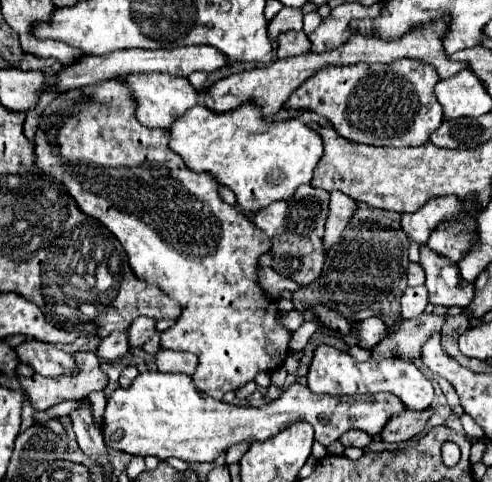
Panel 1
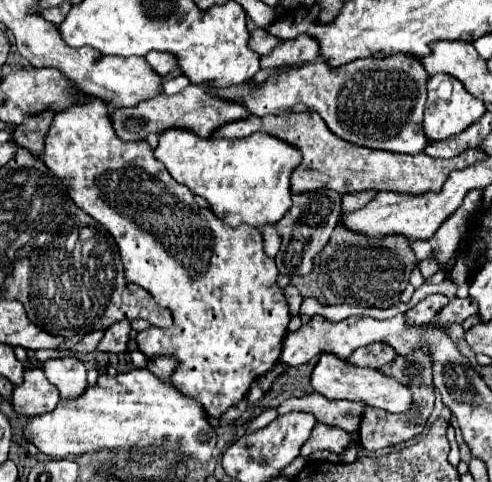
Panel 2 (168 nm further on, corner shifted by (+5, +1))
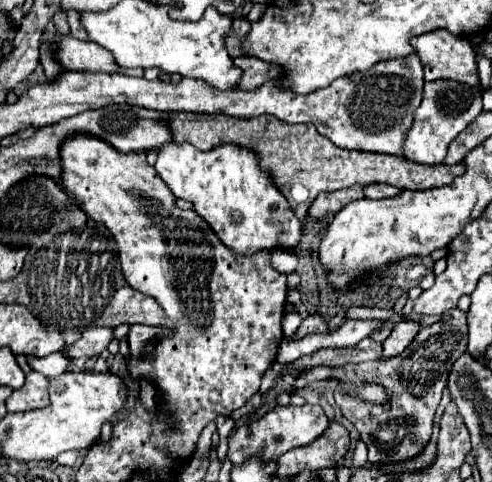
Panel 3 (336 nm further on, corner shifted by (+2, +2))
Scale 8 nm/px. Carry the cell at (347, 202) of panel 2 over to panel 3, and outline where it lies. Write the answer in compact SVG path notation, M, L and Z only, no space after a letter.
M371 184L371 186L363 188L363 194L367 198L389 198L389 196L399 194L399 188L395 188L391 184Z

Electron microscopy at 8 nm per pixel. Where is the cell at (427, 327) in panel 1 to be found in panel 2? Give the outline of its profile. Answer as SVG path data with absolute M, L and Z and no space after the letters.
M370 343L364 347L358 347L346 361L354 367L384 367L388 363L392 363L392 359L396 357L396 353L392 351L392 347L384 345L384 343Z

